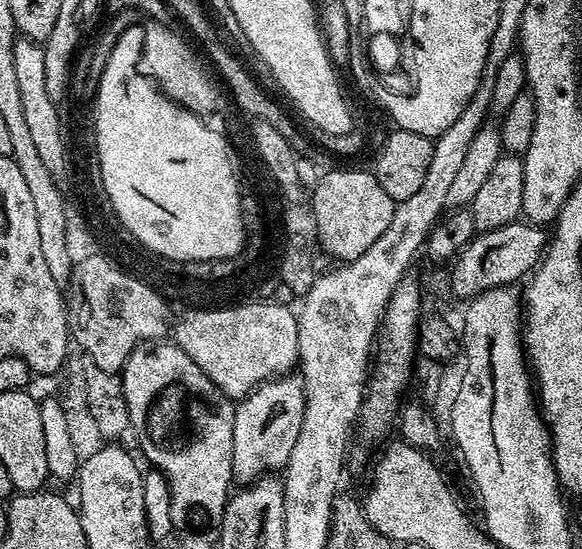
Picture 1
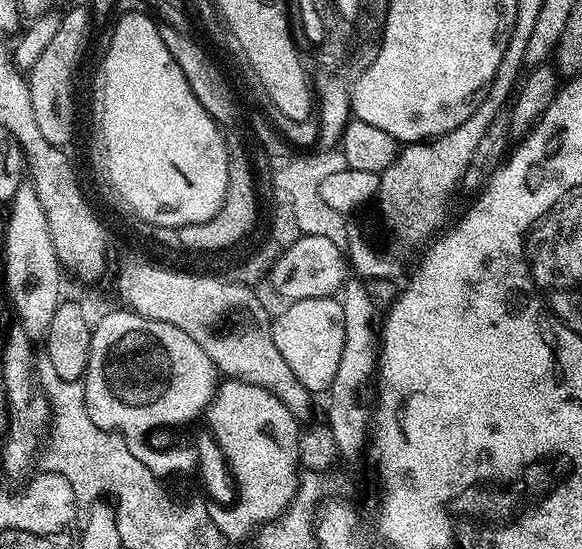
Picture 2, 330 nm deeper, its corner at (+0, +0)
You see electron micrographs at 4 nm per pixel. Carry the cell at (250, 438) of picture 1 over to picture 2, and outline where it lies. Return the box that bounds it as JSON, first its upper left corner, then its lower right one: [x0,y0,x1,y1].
[272,296,346,394]

